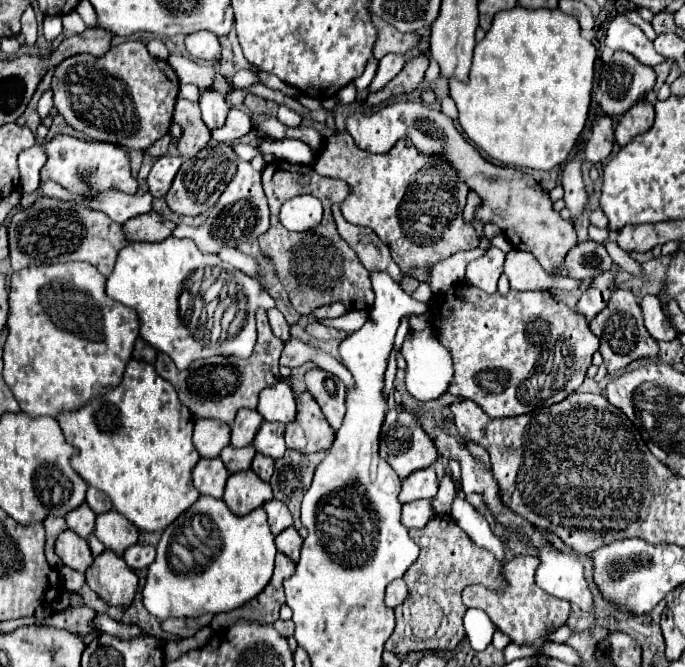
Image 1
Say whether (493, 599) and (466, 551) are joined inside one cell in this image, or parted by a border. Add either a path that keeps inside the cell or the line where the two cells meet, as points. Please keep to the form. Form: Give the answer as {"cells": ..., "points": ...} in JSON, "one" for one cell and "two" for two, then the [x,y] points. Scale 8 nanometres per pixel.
{"cells":"two","points":[[467,609],[461,597],[463,589],[466,586],[484,585],[487,586],[489,590],[500,590],[503,584]]}

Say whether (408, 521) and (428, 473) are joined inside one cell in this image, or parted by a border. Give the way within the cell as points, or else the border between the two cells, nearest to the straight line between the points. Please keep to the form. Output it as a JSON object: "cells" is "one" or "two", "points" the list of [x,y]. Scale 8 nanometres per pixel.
{"cells":"two","points":[[403,505],[407,504],[408,502],[413,502],[416,500],[432,499]]}

